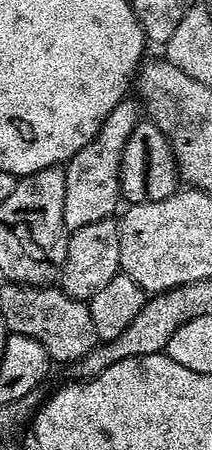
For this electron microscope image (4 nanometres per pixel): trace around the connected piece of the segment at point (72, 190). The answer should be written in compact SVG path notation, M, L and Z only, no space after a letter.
M129 101L118 103L117 107L97 131L95 138L83 149L79 149L64 164L65 188L63 189L63 225L72 233L85 225L110 218L117 207L121 194L121 158L129 140L136 129L139 116Z

